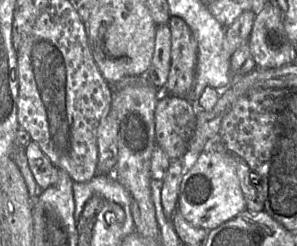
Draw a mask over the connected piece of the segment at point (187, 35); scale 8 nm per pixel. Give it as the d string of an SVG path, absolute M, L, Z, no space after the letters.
M172 16L168 22L170 32L171 32L171 64L170 71L168 75L167 82L163 88L158 88L163 90L167 95L177 96L184 98L191 90L195 77L195 69L197 64L197 56L198 56L198 44L193 36L191 29L186 24L186 22L177 16Z

